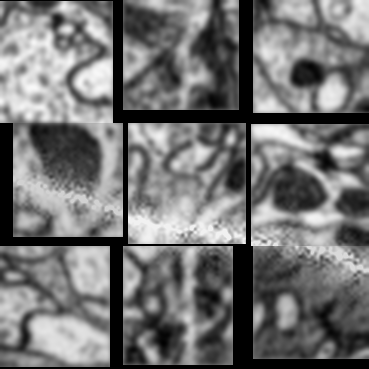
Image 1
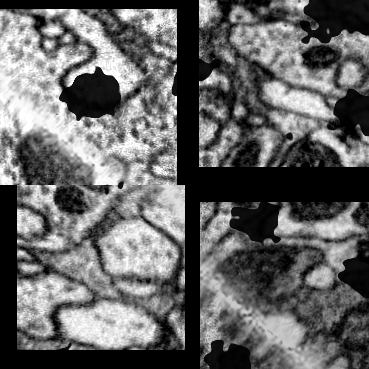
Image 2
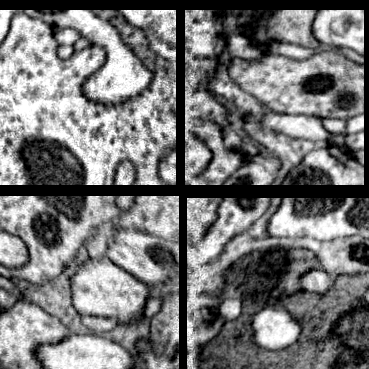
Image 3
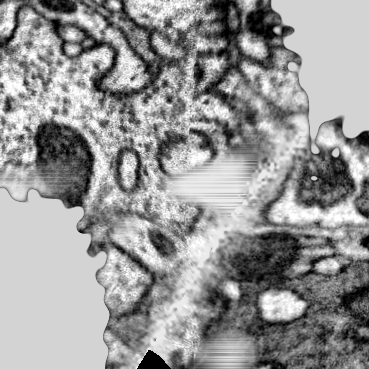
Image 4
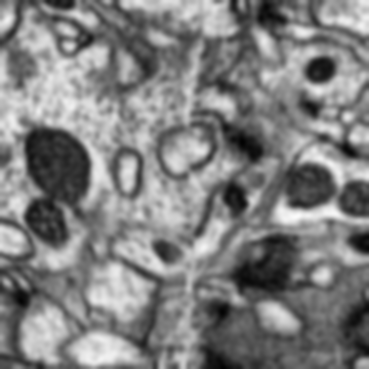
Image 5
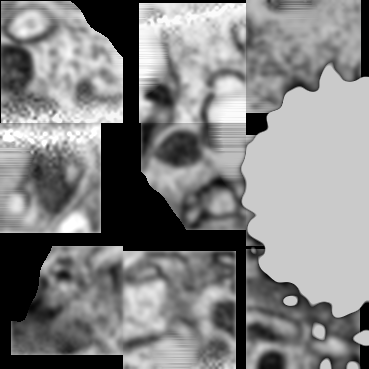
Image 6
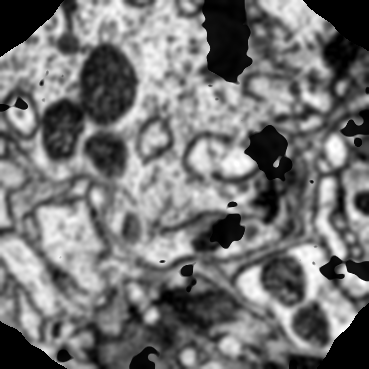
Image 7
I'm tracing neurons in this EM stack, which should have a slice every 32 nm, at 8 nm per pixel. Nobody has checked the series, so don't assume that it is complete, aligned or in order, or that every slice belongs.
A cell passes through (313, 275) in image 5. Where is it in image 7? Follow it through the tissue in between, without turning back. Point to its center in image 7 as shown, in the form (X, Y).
(227, 345)

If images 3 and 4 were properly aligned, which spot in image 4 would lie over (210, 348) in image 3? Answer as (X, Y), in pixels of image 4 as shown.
(213, 327)

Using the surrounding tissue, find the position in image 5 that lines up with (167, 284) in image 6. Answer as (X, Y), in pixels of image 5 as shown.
(88, 297)

